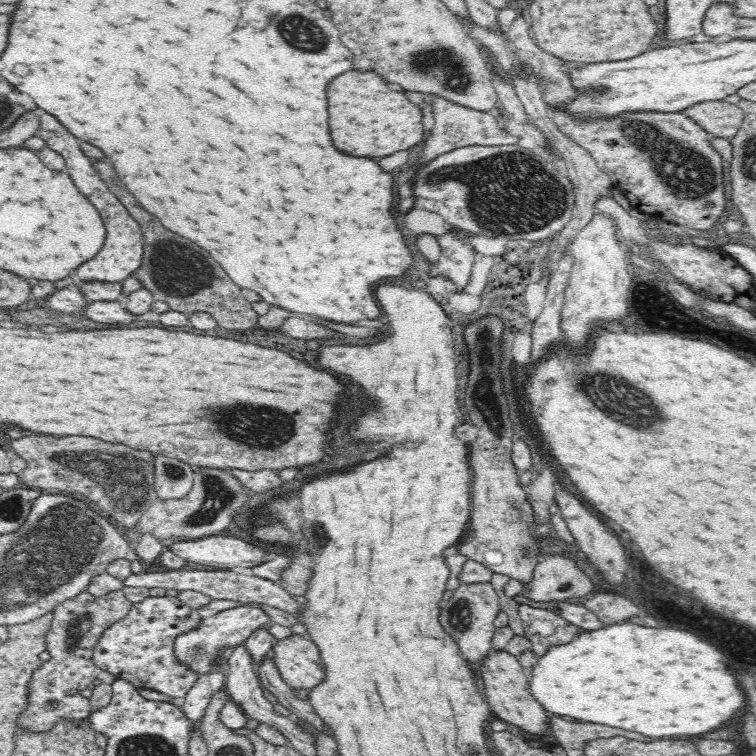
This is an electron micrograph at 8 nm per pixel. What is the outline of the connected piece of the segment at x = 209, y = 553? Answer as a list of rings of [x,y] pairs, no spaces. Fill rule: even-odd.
[[[228,533],[203,539],[176,541],[165,546],[167,550],[171,549],[188,562],[196,562],[196,564],[204,564],[204,566],[221,570],[243,566],[246,572],[252,566],[272,558],[272,555],[267,554],[266,550],[230,536]]]

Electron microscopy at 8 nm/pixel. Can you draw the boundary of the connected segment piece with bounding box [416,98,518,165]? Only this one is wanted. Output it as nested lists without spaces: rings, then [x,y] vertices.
[[[438,98],[434,102],[432,112],[434,112],[436,124],[434,124],[432,136],[426,142],[422,160],[416,162],[416,164],[426,164],[426,162],[430,162],[430,160],[434,160],[438,156],[450,152],[450,150],[463,148],[464,146],[518,145],[518,137],[508,135],[506,131],[500,128],[500,124],[496,121],[494,113],[463,107],[443,98]]]

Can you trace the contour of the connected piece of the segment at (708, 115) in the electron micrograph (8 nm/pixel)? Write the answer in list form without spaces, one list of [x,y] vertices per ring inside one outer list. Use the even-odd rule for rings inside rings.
[[[726,100],[698,103],[683,113],[711,136],[727,139],[738,132],[744,118],[743,110]]]

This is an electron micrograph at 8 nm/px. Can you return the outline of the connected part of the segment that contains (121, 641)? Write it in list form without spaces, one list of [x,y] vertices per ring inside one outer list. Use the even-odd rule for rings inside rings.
[[[149,596],[141,602],[132,603],[128,614],[124,618],[118,619],[114,624],[108,626],[109,628],[102,634],[93,648],[92,660],[102,670],[113,674],[117,679],[131,682],[137,689],[150,688],[150,690],[157,690],[181,701],[194,686],[199,676],[176,661],[173,647],[174,640],[180,634],[197,628],[196,626],[200,624],[200,620],[198,609],[184,604],[178,597]]]

